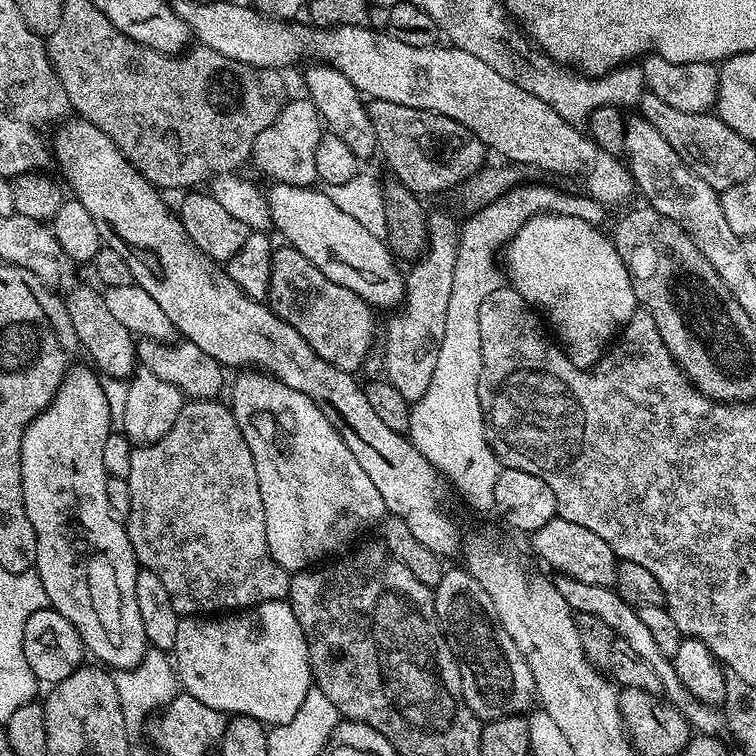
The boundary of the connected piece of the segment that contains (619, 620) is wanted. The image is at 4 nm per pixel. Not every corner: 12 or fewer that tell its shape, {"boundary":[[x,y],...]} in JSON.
{"boundary":[[561,575],[573,613],[595,614],[658,674],[663,699],[699,735],[725,731],[724,708],[686,690],[639,611],[615,587]]}

